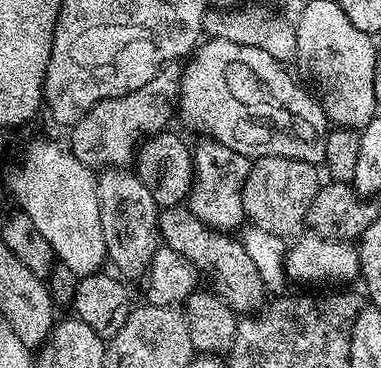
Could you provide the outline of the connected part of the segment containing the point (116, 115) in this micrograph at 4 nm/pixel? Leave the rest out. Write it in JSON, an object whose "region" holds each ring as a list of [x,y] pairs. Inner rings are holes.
{"region":[[[179,63],[165,64],[146,86],[95,104],[77,124],[71,125],[70,150],[74,158],[93,170],[123,169],[131,165],[141,141],[169,127],[168,119],[171,116],[173,119],[178,104],[181,71]]]}

